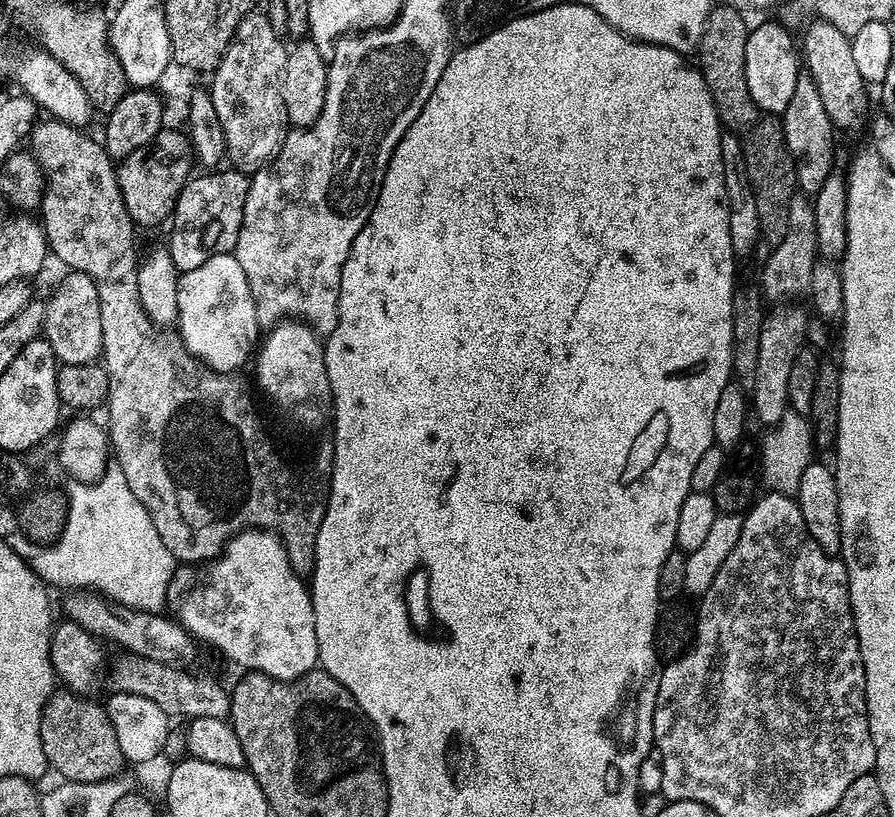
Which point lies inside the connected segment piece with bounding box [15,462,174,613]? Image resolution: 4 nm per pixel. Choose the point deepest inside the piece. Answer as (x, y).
(108, 545)

